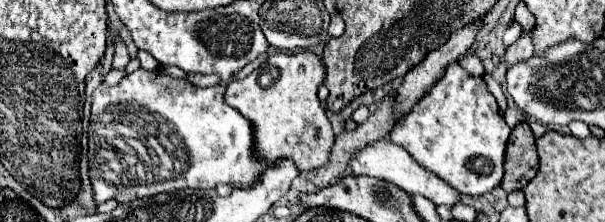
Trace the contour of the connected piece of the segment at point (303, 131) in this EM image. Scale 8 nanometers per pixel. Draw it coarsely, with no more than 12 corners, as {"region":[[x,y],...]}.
{"region":[[278,52],[224,100],[258,160],[328,162],[334,132],[314,52]]}

